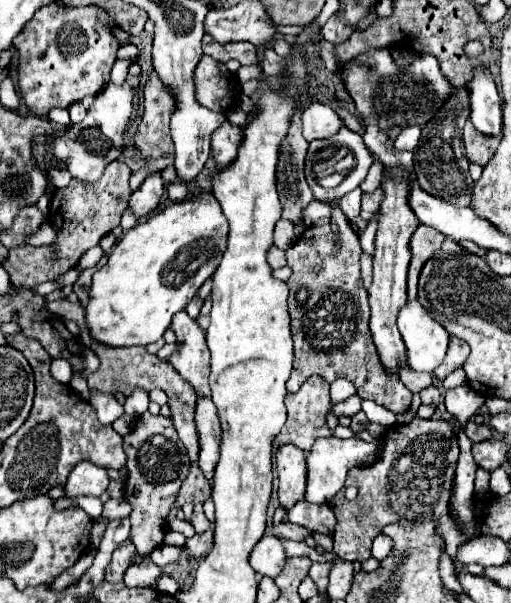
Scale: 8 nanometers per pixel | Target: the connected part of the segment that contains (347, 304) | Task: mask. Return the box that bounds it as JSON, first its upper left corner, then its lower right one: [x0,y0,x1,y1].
[285,200,413,414]

